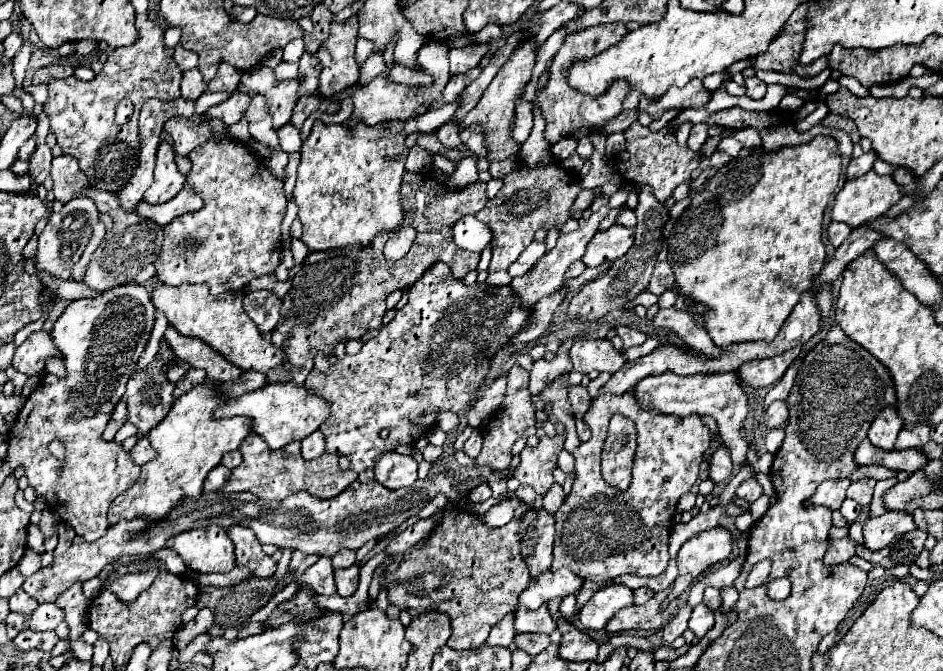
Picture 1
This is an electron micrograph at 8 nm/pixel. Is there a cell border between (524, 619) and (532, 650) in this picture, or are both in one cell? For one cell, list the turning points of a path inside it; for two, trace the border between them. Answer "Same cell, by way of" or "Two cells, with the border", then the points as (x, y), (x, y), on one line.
Two cells, with the border (517, 634), (548, 634)

